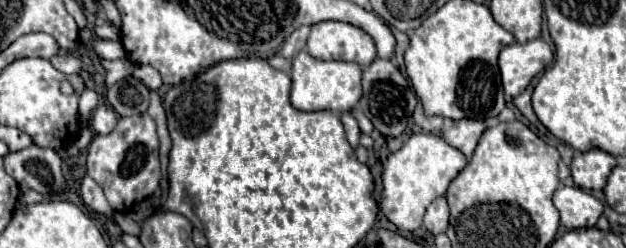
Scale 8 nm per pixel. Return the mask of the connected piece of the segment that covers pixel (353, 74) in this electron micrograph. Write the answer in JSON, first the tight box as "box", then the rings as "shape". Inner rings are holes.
{"box":[291,51,361,113],"shape":[[[301,51],[293,59],[291,71],[293,87],[291,87],[291,103],[299,111],[333,111],[345,113],[351,111],[361,99],[361,67],[357,63],[347,61],[319,61],[311,57],[307,51]]]}

